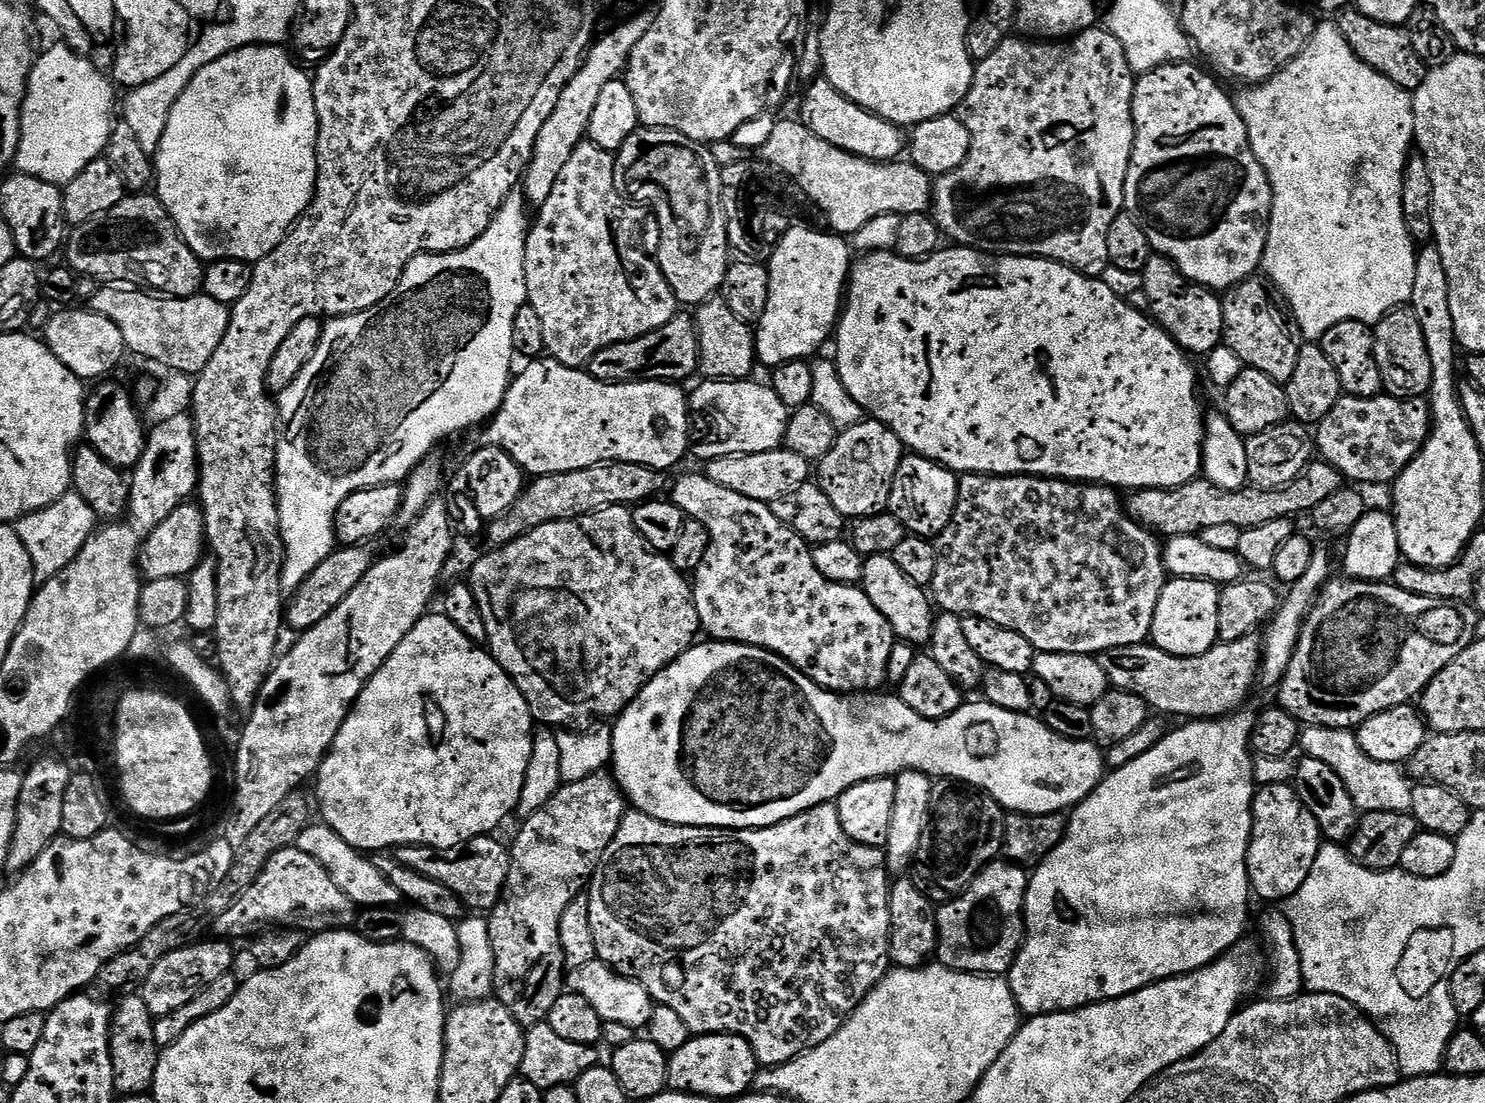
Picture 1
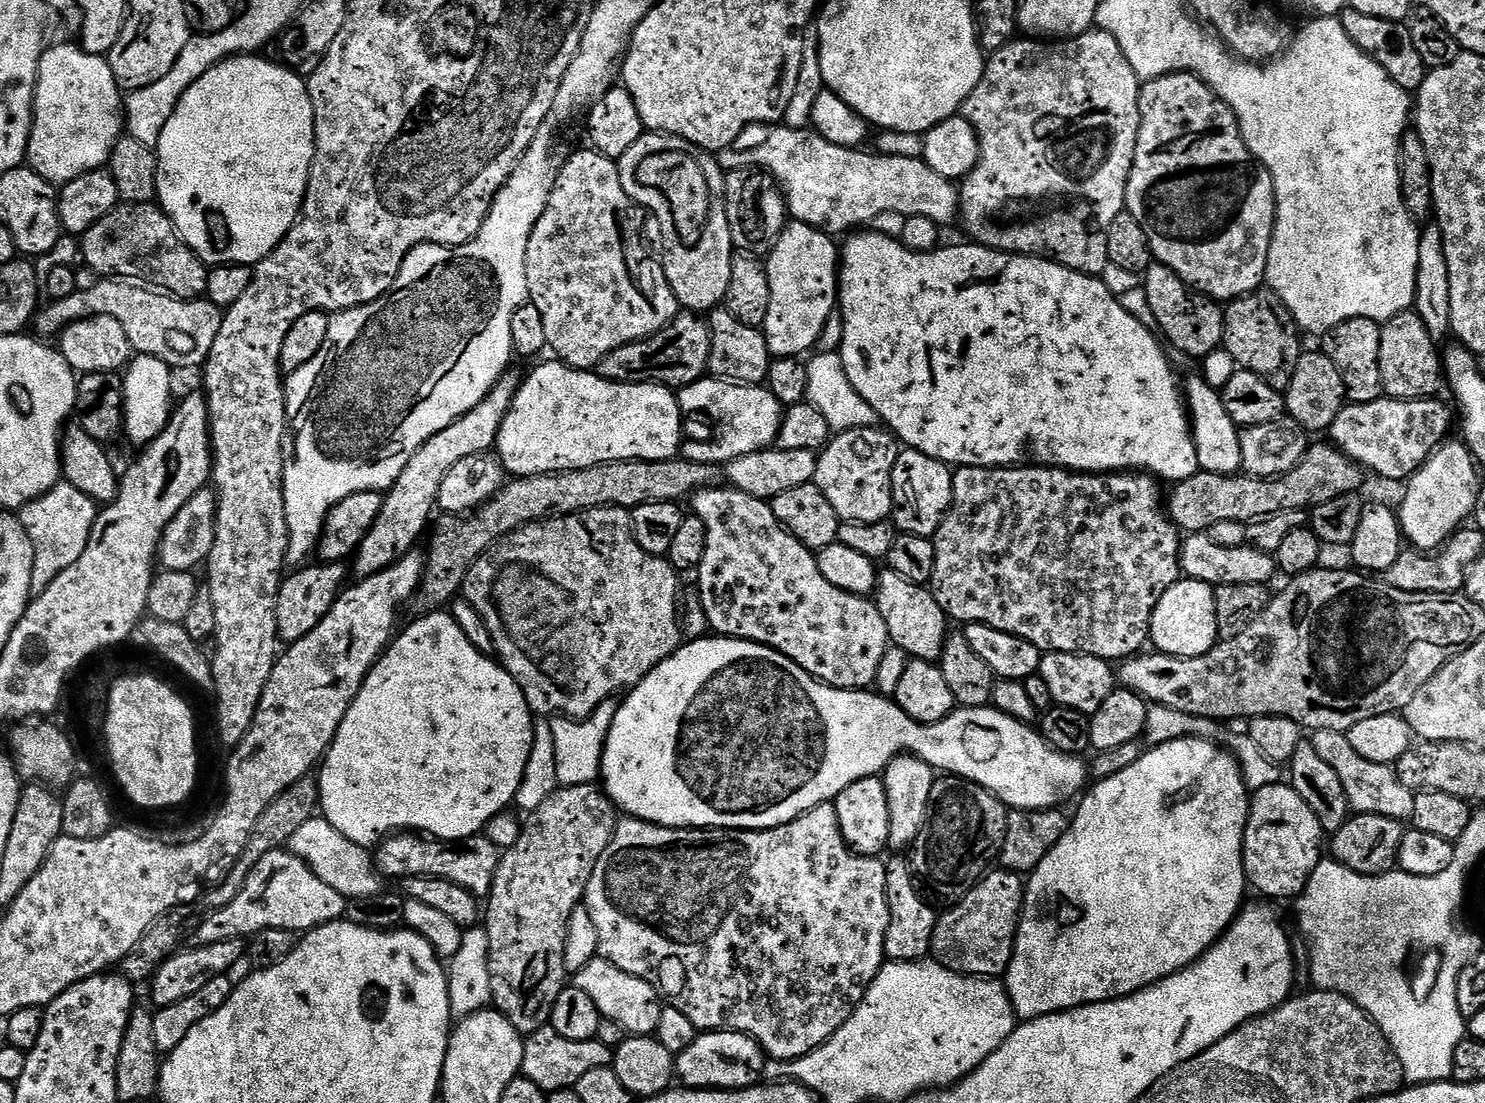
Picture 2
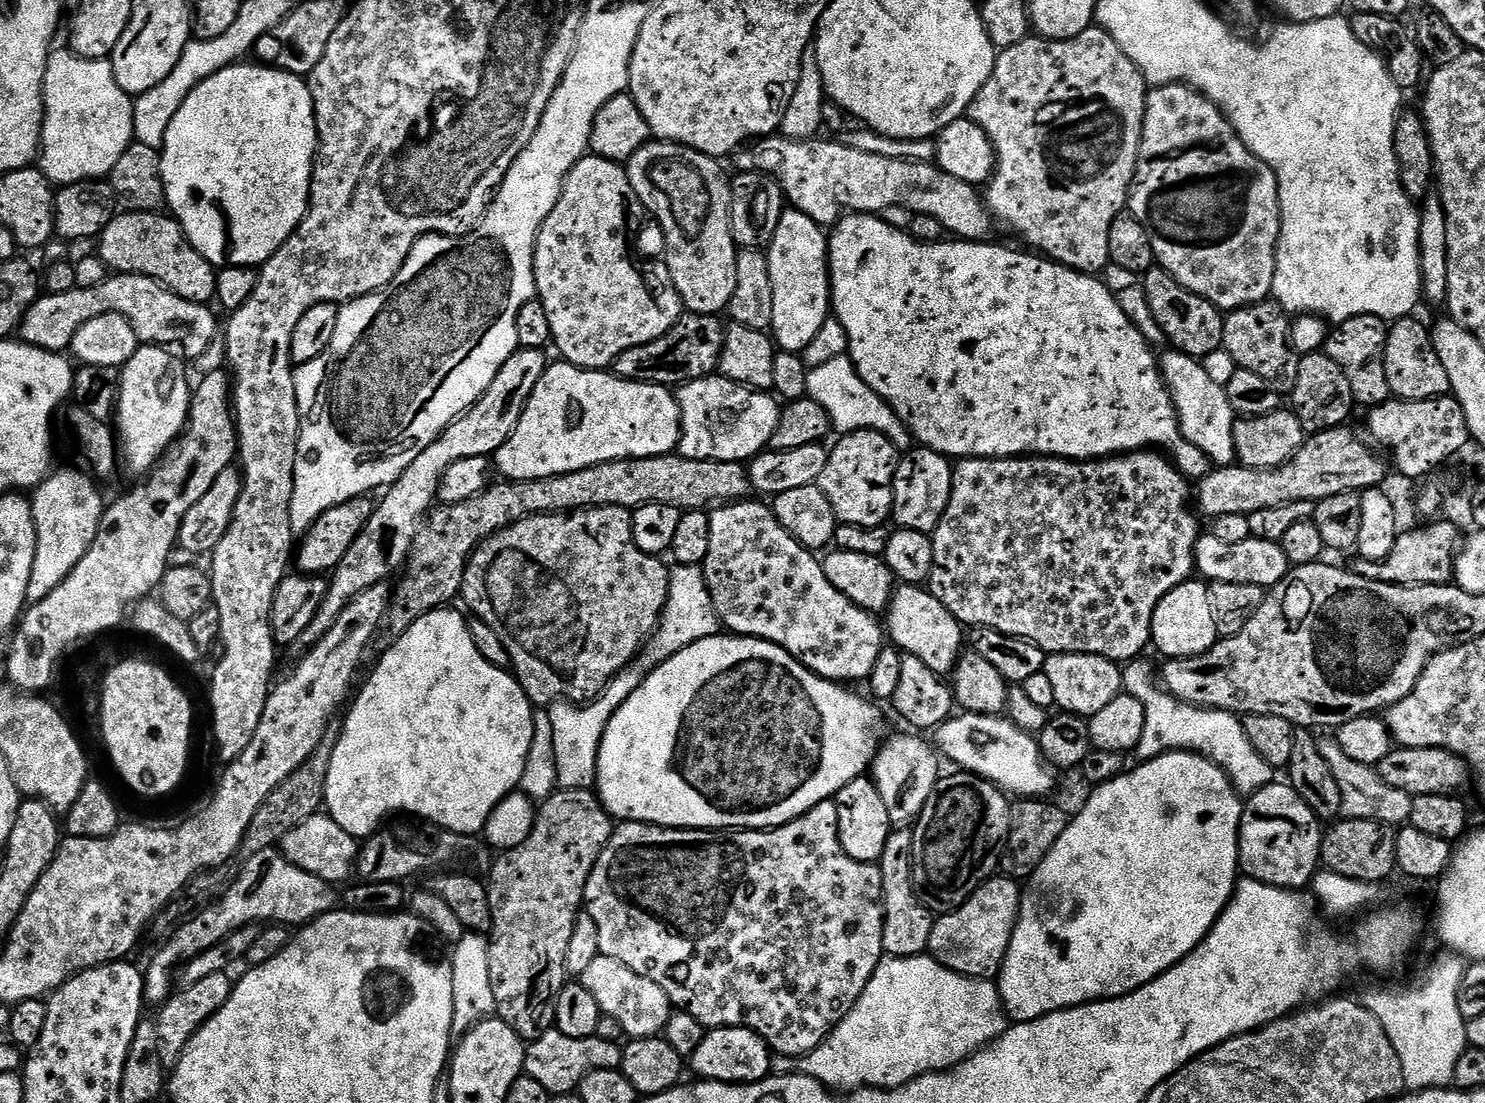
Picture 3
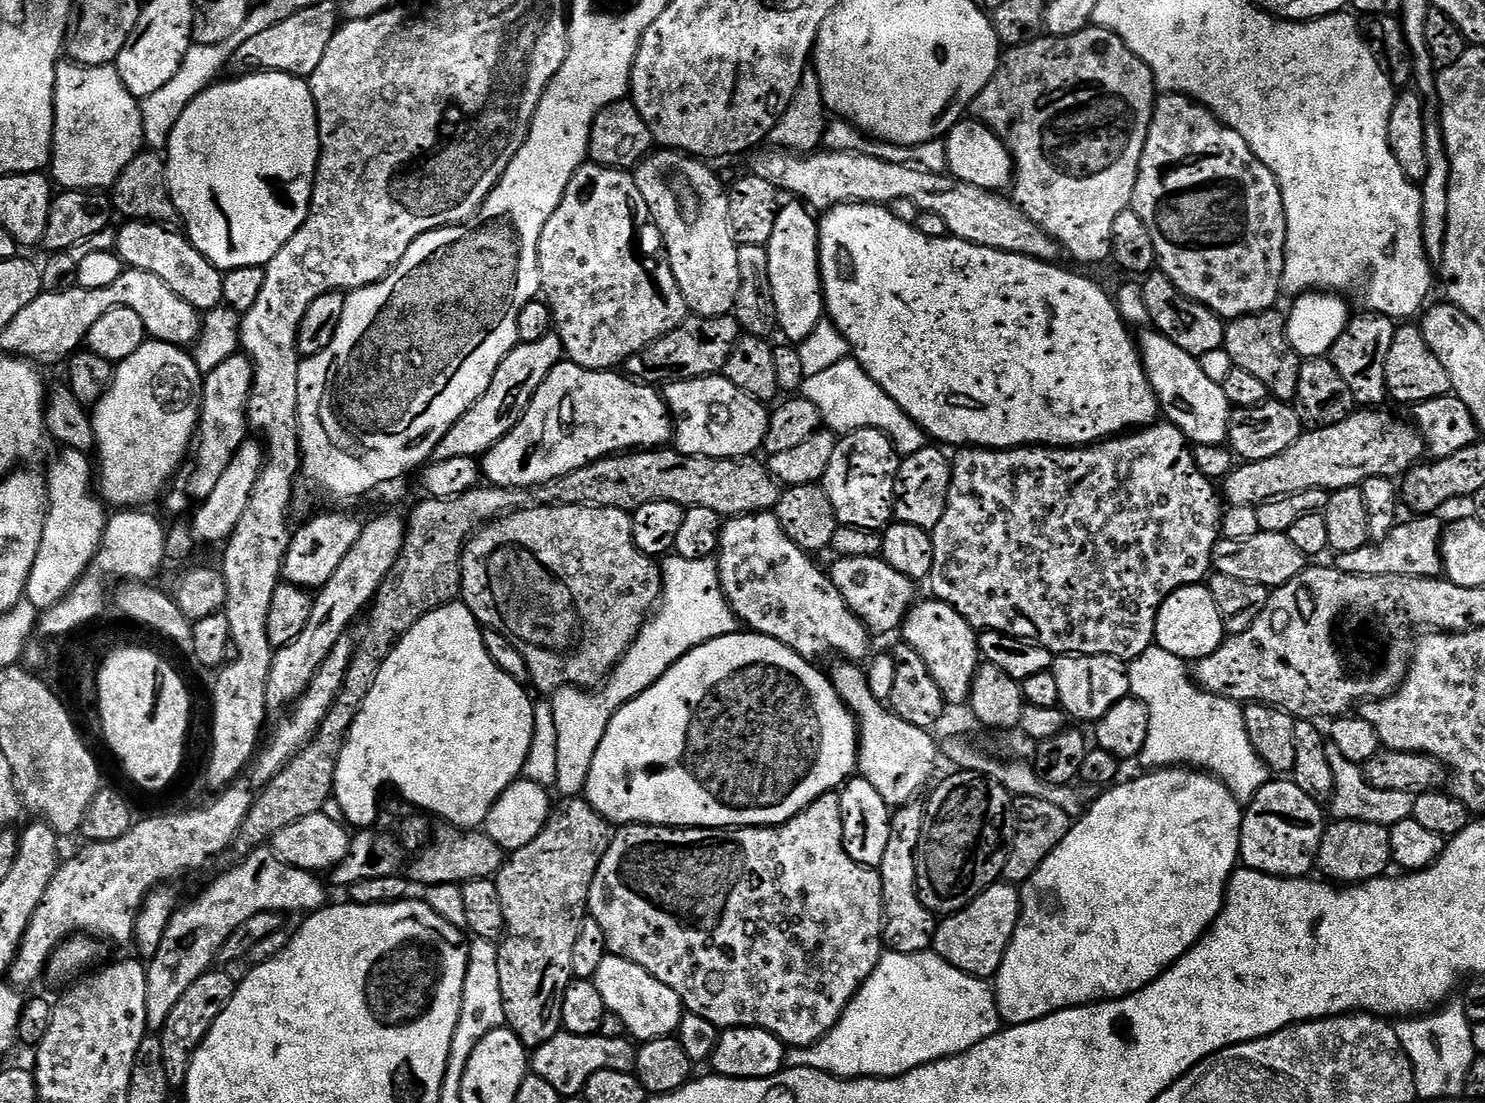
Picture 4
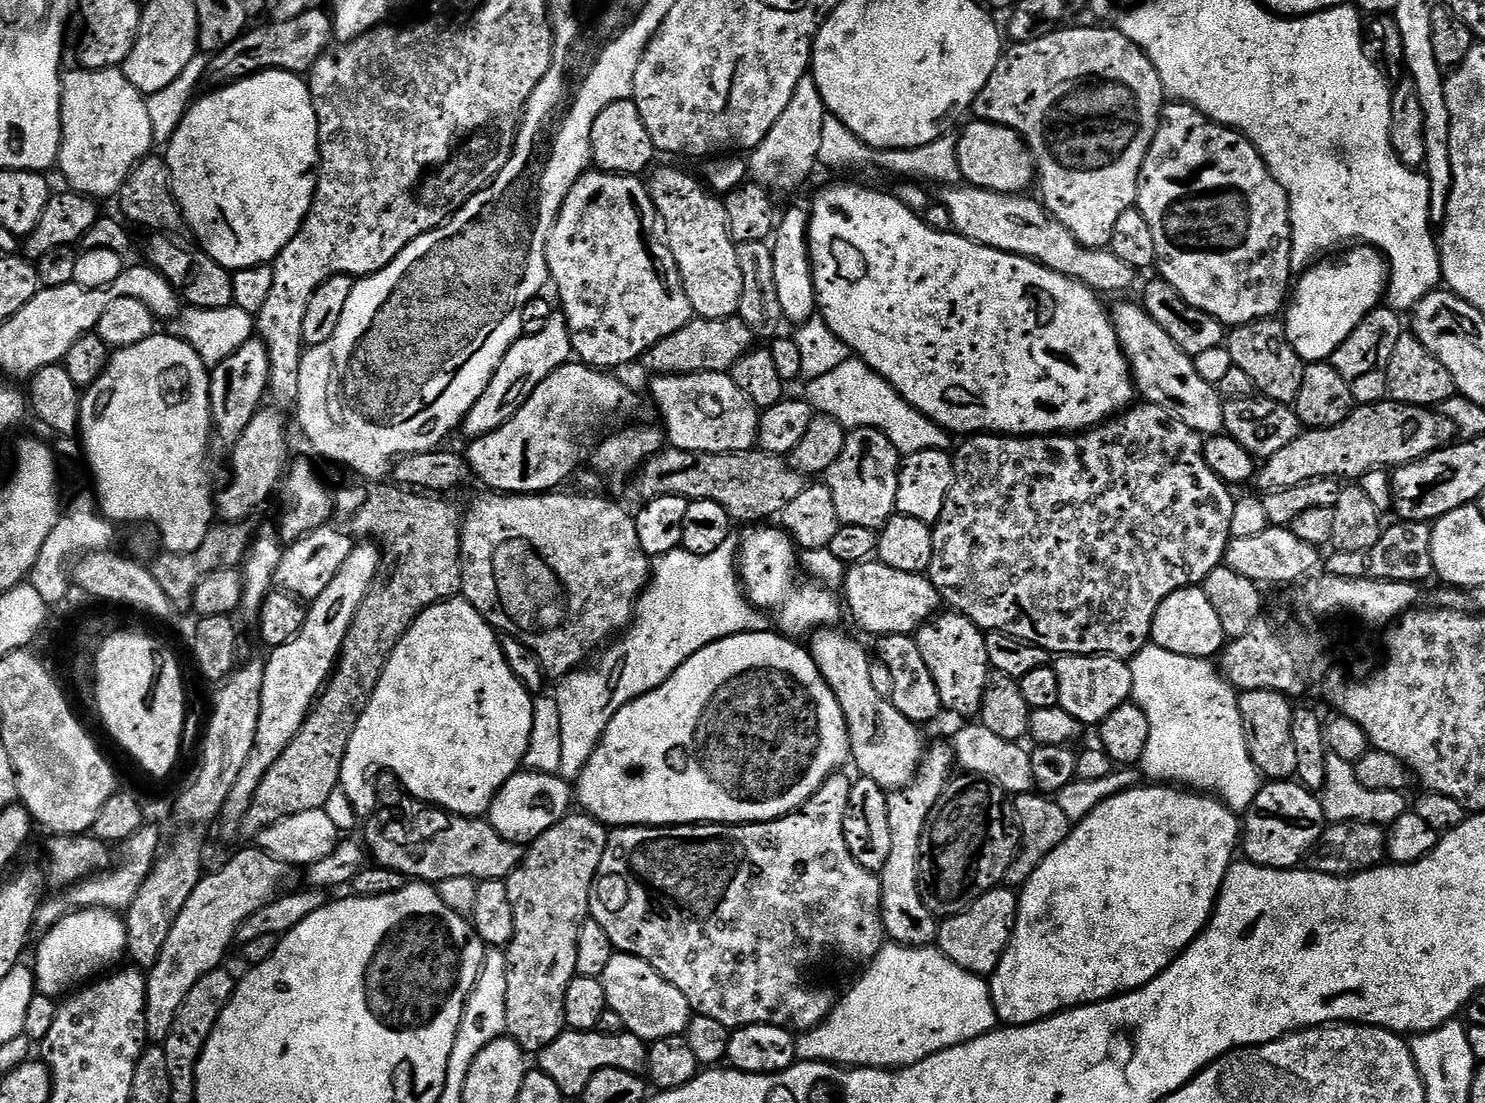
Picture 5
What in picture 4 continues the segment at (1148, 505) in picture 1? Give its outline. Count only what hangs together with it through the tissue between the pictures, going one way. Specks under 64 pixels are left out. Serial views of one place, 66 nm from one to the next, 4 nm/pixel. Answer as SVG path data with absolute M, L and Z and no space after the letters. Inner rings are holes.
M1357 410L1334 426L1301 431L1294 446L1286 446L1286 450L1282 450L1282 454L1274 454L1274 458L1237 463L1232 471L1223 477L1223 499L1231 506L1255 506L1279 496L1298 494L1302 490L1320 488L1331 494L1343 488L1359 488L1370 478L1403 477L1404 473L1421 459L1422 437L1407 419L1399 420L1388 412L1380 411L1384 410Z

